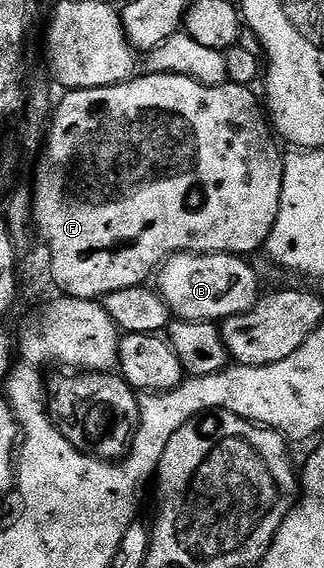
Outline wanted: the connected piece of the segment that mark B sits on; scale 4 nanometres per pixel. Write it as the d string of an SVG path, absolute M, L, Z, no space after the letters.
M183 251L171 255L157 272L156 290L179 319L212 323L244 314L258 302L262 289L255 271L237 255L200 255Z

